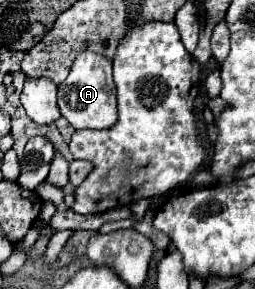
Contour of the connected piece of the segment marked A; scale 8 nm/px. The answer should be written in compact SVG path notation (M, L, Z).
M81 54L67 80L59 84L59 110L75 128L111 128L117 122L117 98L111 74L111 60L99 54Z

